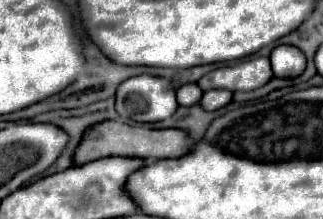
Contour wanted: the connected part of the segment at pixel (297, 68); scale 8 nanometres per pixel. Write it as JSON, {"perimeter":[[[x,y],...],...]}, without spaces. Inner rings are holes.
{"perimeter":[[[295,46],[273,48],[269,60],[275,78],[297,78],[305,70],[305,54]]]}

